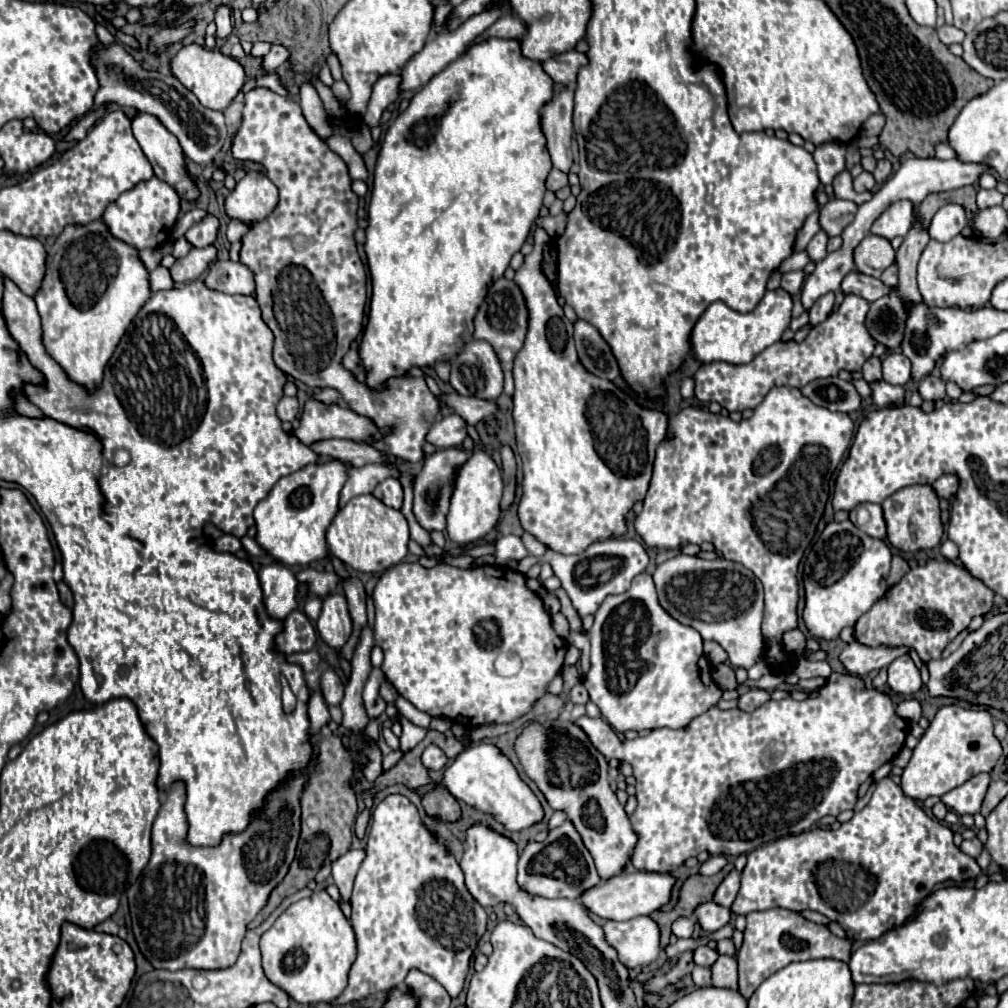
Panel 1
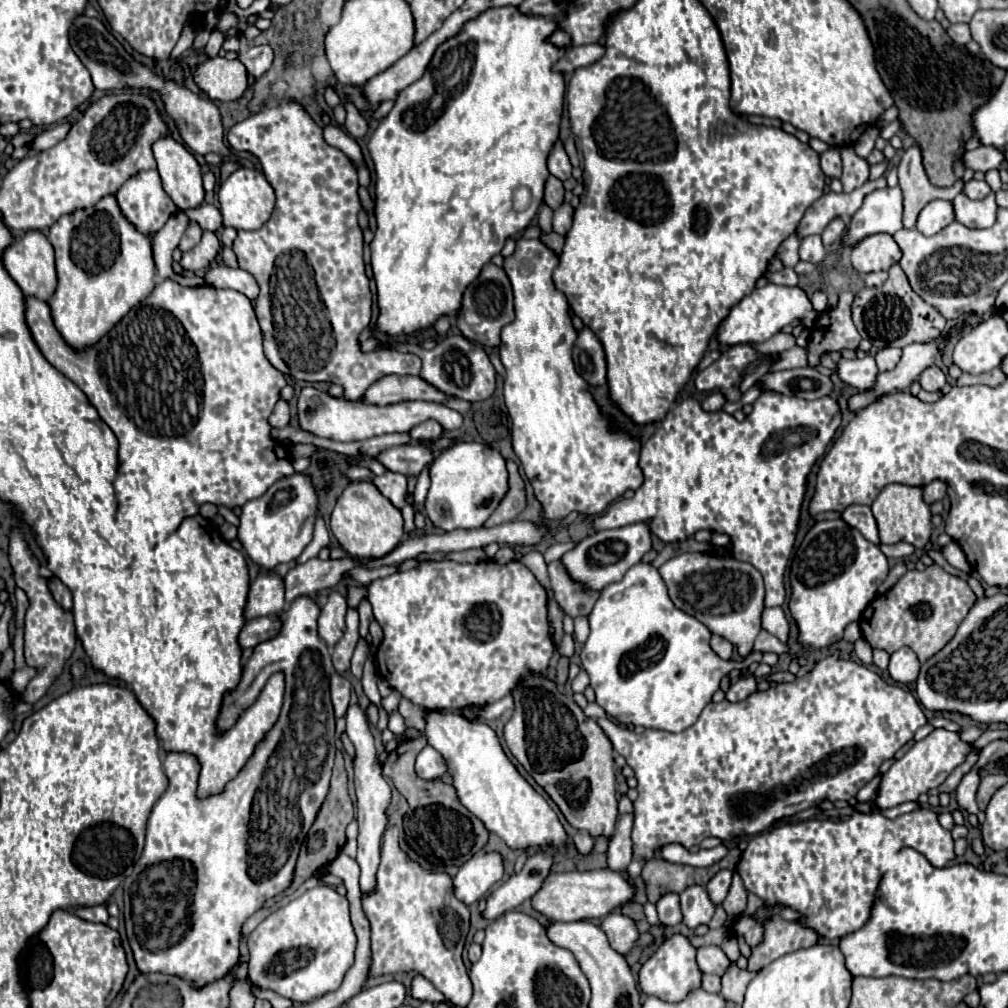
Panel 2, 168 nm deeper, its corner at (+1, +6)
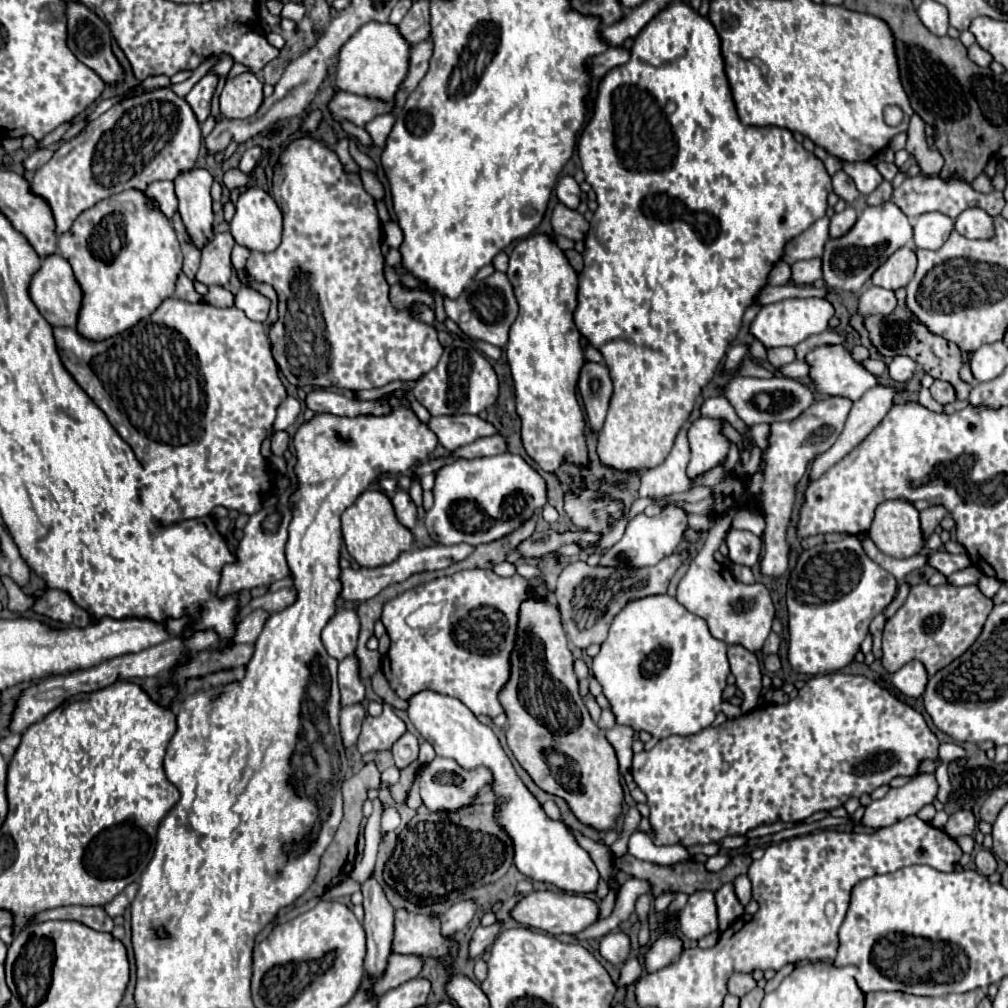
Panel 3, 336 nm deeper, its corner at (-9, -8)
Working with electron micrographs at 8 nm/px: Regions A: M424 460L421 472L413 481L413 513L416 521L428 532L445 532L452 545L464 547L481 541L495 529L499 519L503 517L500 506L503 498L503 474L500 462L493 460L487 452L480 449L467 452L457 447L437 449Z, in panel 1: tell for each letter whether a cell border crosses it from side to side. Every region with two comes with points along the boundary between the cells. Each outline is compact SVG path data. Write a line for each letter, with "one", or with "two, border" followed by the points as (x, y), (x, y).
A: two, border (469, 452), (466, 460), (454, 474), (454, 485), (448, 502), (444, 531)

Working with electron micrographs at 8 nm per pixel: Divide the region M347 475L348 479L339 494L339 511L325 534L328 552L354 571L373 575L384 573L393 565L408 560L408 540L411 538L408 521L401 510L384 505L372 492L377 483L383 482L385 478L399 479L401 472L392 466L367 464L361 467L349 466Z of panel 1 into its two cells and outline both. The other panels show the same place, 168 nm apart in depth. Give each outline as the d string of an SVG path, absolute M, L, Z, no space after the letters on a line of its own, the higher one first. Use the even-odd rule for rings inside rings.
M367 464L367 466L349 466L347 469L348 479L342 486L339 494L338 508L341 509L351 498L361 494L371 494L376 489L377 483L385 478L396 477L399 479L401 472L393 467L380 464Z
M371 494L351 498L339 509L326 530L328 552L344 565L357 572L378 575L393 565L408 560L408 540L411 540L408 521L401 510L390 508Z

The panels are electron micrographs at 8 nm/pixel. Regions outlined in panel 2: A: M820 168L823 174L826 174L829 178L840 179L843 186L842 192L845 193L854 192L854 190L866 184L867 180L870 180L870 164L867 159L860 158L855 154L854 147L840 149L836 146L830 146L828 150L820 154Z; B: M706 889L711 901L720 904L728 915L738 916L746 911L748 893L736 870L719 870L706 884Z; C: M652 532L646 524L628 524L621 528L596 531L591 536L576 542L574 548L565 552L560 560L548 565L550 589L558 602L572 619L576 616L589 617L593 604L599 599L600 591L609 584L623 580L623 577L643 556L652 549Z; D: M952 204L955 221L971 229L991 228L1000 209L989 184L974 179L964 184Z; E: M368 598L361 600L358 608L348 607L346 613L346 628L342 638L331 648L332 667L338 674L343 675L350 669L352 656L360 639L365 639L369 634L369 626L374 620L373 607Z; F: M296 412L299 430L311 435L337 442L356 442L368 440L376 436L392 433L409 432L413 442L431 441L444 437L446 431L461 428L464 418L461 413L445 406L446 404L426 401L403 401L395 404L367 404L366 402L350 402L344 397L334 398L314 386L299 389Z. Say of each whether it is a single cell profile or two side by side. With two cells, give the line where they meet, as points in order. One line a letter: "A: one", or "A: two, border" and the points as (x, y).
A: two, border (840, 149), (841, 164), (840, 178)
B: two, border (734, 871), (730, 888), (721, 904)
C: two, border (560, 560), (559, 562), (563, 569), (583, 591), (599, 592)
D: two, border (961, 191), (973, 199), (980, 199), (991, 192)
E: two, border (357, 608), (356, 612), (359, 621), (358, 635), (360, 638)
F: two, border (445, 431), (436, 419), (431, 418), (415, 425), (410, 432)

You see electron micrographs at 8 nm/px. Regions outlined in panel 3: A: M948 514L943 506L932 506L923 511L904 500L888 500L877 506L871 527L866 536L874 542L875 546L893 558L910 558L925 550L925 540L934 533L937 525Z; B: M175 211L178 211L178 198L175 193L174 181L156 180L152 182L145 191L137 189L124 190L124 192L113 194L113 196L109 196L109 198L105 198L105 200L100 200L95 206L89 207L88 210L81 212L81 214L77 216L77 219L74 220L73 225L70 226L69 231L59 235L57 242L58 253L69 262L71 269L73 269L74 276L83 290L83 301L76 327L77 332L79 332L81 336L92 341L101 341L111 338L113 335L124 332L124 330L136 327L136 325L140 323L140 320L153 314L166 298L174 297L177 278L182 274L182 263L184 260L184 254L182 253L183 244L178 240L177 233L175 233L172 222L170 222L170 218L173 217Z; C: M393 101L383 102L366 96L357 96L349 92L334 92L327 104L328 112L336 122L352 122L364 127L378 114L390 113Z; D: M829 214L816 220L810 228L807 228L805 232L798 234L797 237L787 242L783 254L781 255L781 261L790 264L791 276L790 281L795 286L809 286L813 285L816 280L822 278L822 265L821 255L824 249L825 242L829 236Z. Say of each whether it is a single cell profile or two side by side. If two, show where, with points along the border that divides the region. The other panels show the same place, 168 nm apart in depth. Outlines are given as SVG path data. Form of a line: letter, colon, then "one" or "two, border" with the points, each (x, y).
A: two, border (920, 511), (920, 529), (925, 539)
B: two, border (145, 191), (158, 204), (169, 218)
C: one
D: two, border (819, 258), (812, 257), (807, 260), (799, 260), (790, 265)

